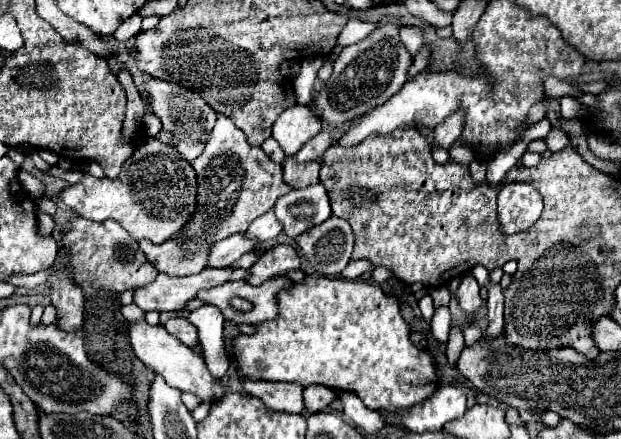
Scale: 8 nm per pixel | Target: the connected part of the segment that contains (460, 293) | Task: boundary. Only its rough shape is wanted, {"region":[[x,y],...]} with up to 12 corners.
{"region":[[466,273],[456,289],[462,311],[474,313],[484,303],[480,285]]}

